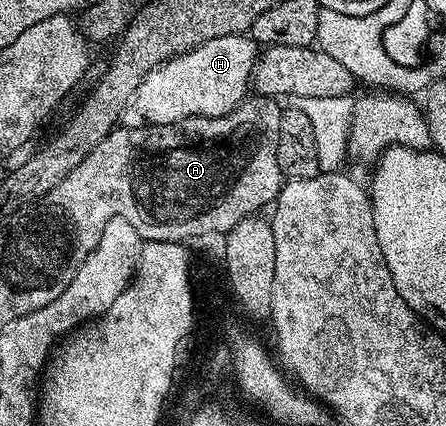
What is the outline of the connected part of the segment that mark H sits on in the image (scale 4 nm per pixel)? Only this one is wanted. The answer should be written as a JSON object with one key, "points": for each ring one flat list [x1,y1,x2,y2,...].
{"points":[[247,34,214,37,214,41,206,41,186,53,175,55,170,61,158,65,150,73,146,73,142,85,138,85,138,89,134,89,132,98,124,104,123,126,170,125,199,115,202,117,222,117,226,113,230,113,240,103,243,103,249,94,252,71,256,68,257,58,258,44]]}

